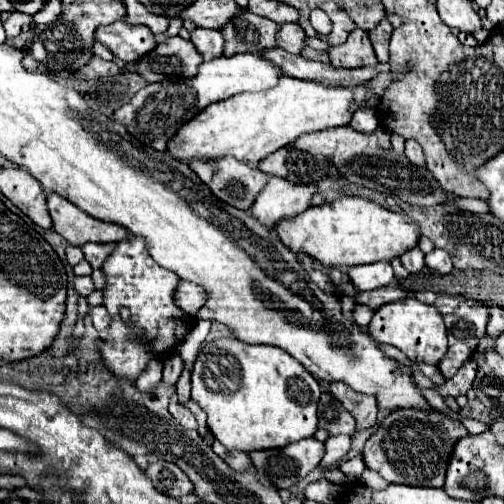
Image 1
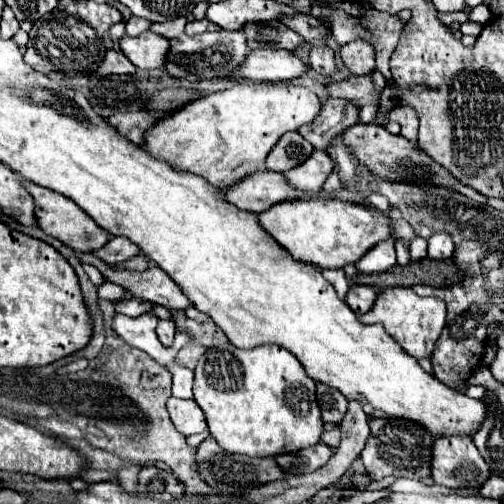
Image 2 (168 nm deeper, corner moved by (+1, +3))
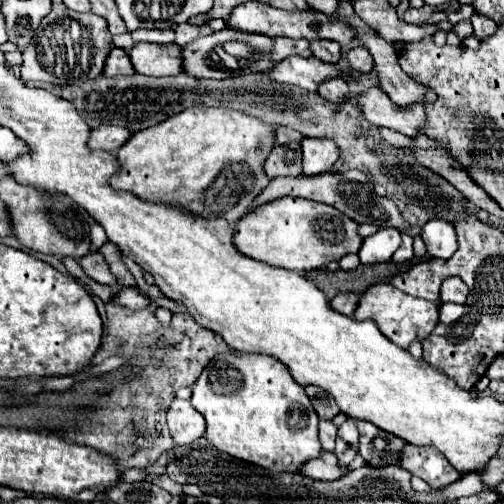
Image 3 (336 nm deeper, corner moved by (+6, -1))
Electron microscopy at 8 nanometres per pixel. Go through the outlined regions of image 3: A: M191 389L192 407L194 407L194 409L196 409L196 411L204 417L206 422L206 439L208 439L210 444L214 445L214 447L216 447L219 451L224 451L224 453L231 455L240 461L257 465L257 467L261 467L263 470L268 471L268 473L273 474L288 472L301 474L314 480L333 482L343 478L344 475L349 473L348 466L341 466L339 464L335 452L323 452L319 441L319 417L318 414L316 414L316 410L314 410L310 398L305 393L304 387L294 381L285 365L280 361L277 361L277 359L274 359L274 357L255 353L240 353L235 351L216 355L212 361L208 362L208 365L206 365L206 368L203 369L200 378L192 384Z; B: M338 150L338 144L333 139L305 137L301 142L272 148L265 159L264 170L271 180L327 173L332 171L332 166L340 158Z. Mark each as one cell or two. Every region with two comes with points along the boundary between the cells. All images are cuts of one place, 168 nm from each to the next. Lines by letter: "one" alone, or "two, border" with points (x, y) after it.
A: two, border (323, 452), (315, 458), (308, 460), (300, 468), (301, 473)
B: two, border (301, 142), (302, 158), (303, 173)

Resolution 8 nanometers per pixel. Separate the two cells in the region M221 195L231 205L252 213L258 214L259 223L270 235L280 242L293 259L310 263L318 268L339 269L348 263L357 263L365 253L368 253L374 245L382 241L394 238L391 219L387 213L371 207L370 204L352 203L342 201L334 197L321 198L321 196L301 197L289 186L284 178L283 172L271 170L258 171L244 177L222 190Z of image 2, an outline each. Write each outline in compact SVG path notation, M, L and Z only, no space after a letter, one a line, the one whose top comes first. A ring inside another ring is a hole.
M271 170L248 175L233 186L224 188L221 195L231 205L255 214L261 214L281 201L299 197L298 192L287 184L283 172Z
M295 197L295 199L276 203L269 210L258 214L258 218L261 226L267 232L270 232L270 235L289 251L293 259L310 263L320 269L339 269L339 267L343 268L348 263L357 263L374 245L394 238L391 219L387 213L371 207L367 203L352 203L334 197Z

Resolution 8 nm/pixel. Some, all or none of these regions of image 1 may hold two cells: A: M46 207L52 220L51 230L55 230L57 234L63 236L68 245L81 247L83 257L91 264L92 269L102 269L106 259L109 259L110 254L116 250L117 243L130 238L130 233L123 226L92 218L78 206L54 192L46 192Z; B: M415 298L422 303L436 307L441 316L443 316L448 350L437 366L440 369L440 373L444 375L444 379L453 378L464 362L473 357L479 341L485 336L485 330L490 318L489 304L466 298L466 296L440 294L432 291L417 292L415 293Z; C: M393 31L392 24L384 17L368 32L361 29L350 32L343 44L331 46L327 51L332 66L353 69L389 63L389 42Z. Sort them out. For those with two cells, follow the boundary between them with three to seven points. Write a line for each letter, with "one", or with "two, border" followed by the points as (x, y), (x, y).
A: two, border (116, 243), (87, 242), (81, 247)
B: one
C: two, border (367, 32), (369, 42), (379, 62)

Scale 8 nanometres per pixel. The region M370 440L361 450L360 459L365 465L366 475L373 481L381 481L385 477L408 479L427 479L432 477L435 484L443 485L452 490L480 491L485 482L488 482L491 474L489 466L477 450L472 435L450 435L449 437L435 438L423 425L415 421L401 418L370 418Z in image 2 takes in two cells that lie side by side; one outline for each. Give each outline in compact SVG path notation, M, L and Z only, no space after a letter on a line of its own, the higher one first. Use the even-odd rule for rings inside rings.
M370 418L370 440L361 450L360 459L366 475L373 481L385 477L427 479L431 477L433 443L436 438L423 425L401 418Z
M450 435L438 437L433 443L433 457L431 463L431 477L435 484L443 485L452 490L480 491L491 474L489 466L477 450L472 435Z

